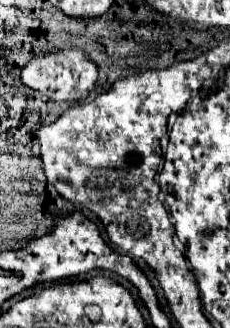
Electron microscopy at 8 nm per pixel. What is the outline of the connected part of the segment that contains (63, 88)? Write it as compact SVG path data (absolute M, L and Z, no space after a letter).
M63 49L63 51L49 51L39 53L29 59L29 63L21 71L21 81L47 95L53 101L81 101L85 99L97 81L97 65L87 57L81 49Z

